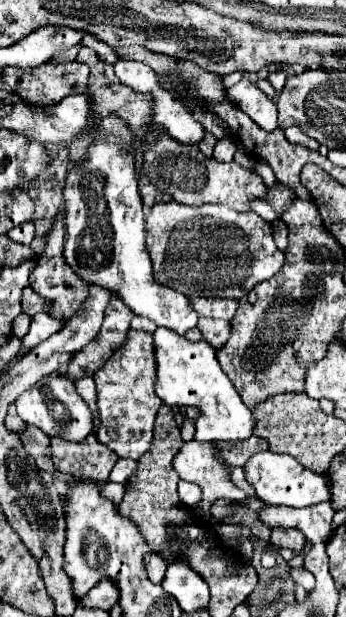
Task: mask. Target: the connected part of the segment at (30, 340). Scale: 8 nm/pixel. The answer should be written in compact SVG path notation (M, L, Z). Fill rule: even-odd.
M45 312L35 314L33 320L31 320L29 332L23 336L21 352L29 352L37 344L41 344L45 338L49 338L49 334L55 334L57 330L61 330L61 326L63 326L63 320L55 320Z

